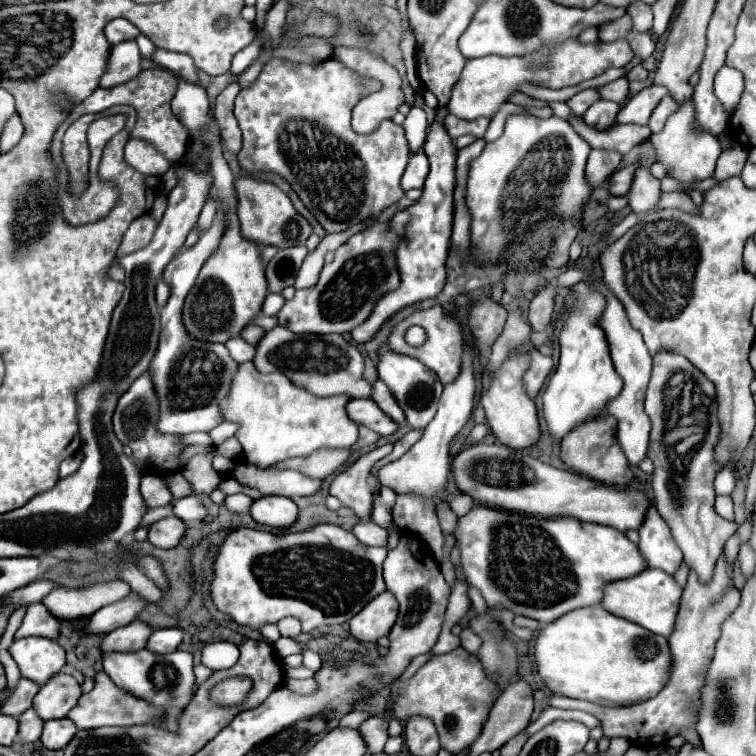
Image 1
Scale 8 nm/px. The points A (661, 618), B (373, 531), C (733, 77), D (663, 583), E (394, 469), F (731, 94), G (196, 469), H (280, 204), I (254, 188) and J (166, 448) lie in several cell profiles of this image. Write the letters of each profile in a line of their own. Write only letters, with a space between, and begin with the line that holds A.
A D
B
C F
E
G
H I
J

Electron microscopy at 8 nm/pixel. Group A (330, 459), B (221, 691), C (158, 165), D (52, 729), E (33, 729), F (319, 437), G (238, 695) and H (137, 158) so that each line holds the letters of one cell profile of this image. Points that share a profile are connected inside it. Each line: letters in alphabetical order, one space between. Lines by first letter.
A
B G
C H
D
E
F

